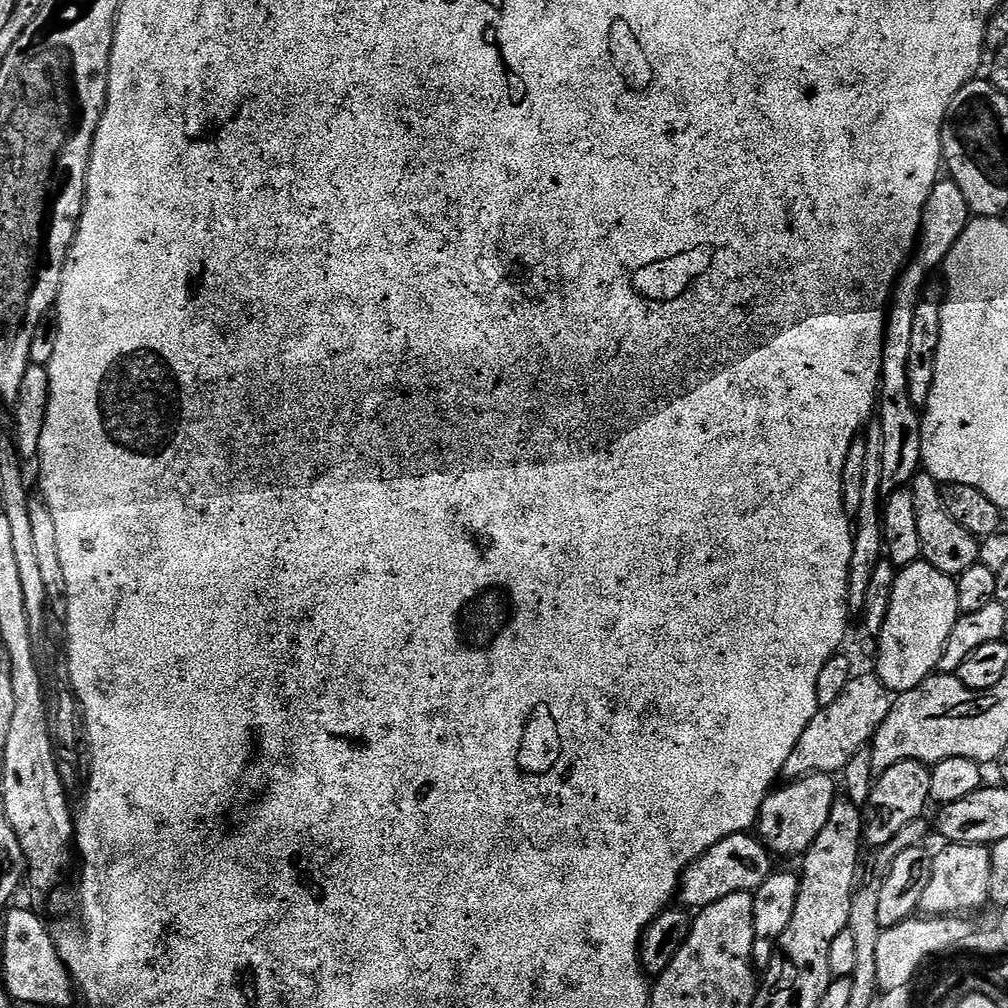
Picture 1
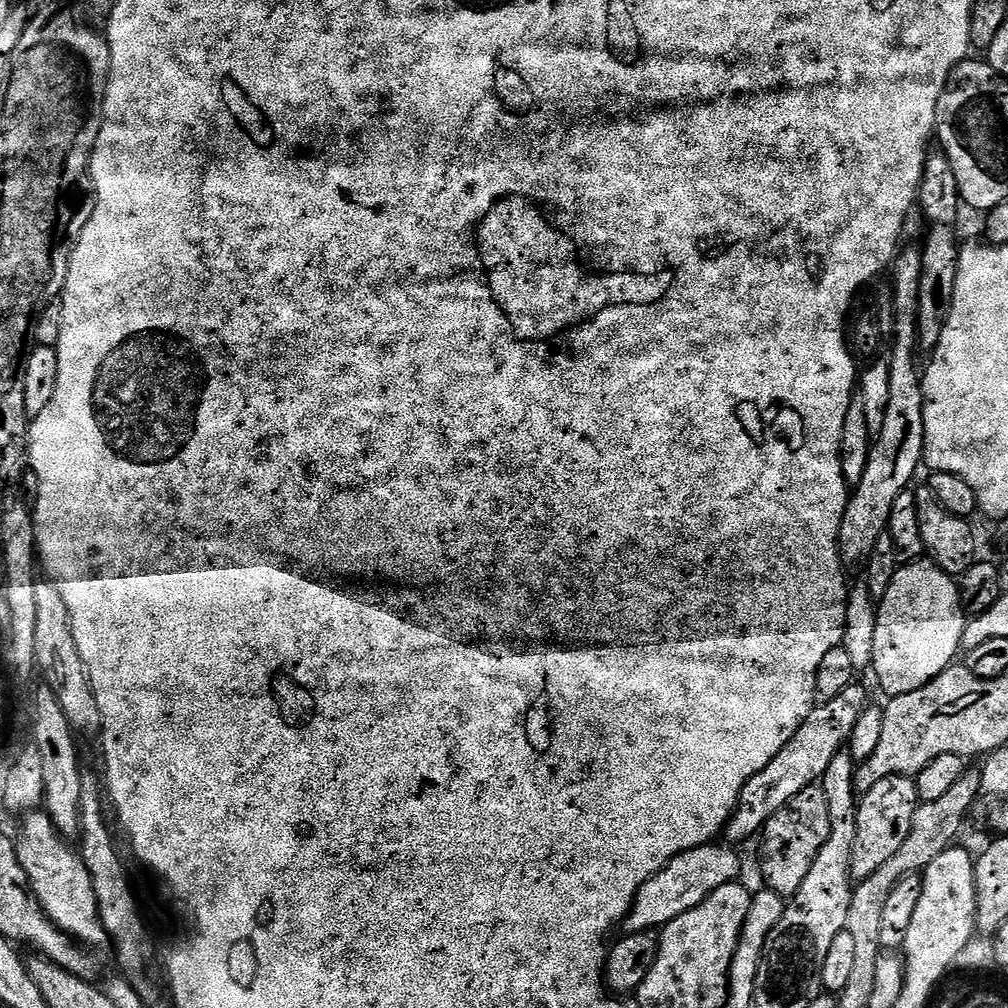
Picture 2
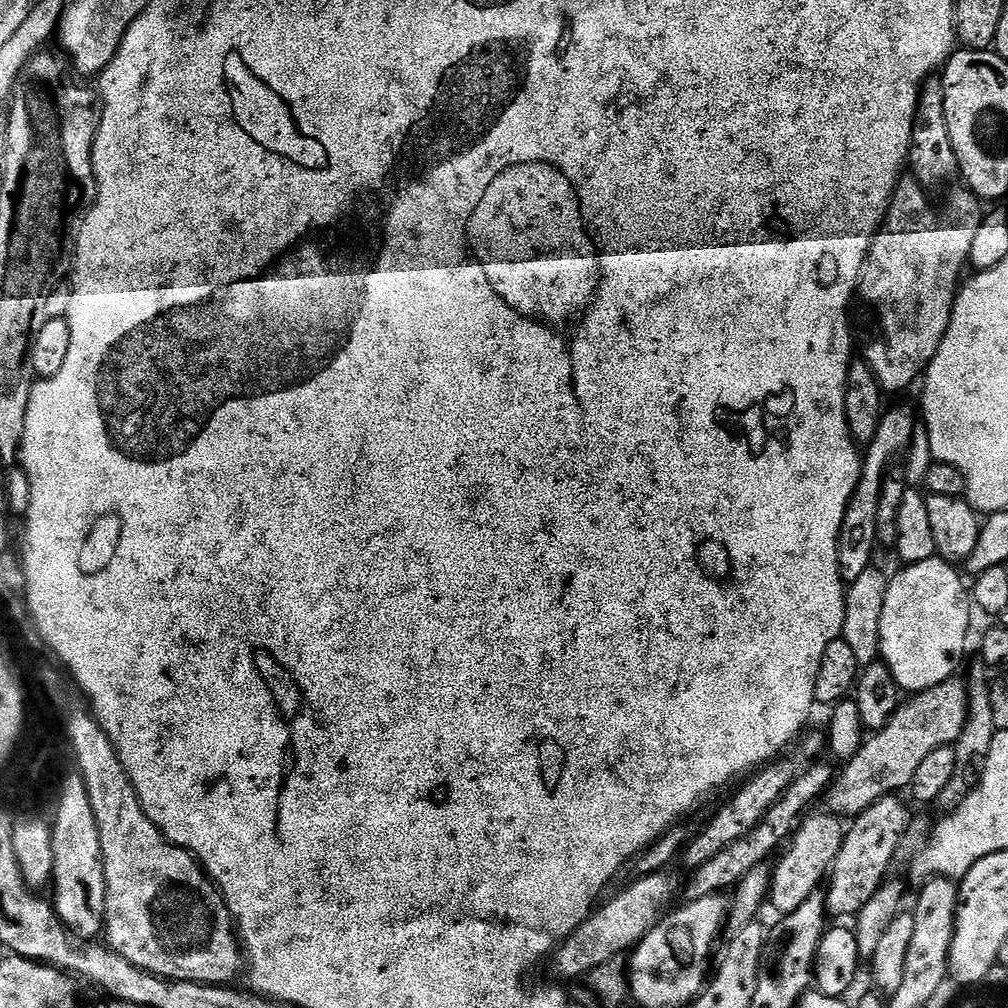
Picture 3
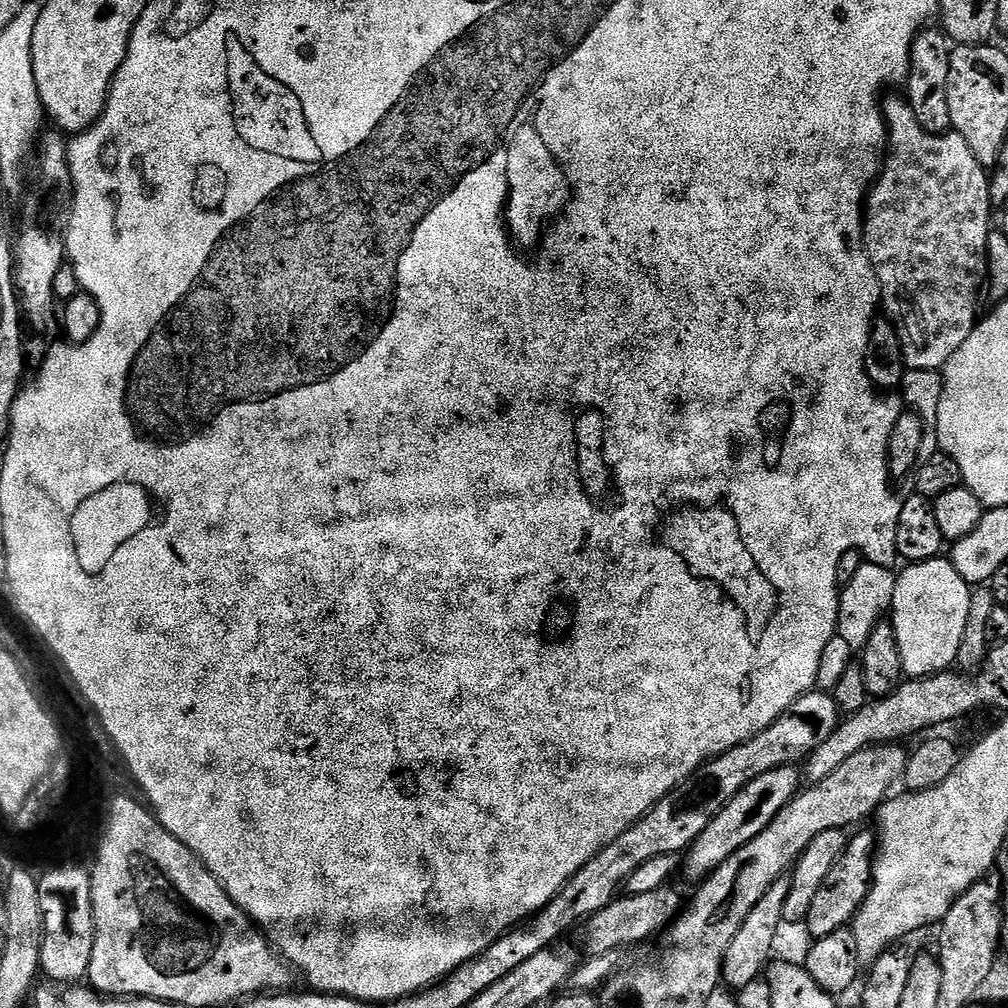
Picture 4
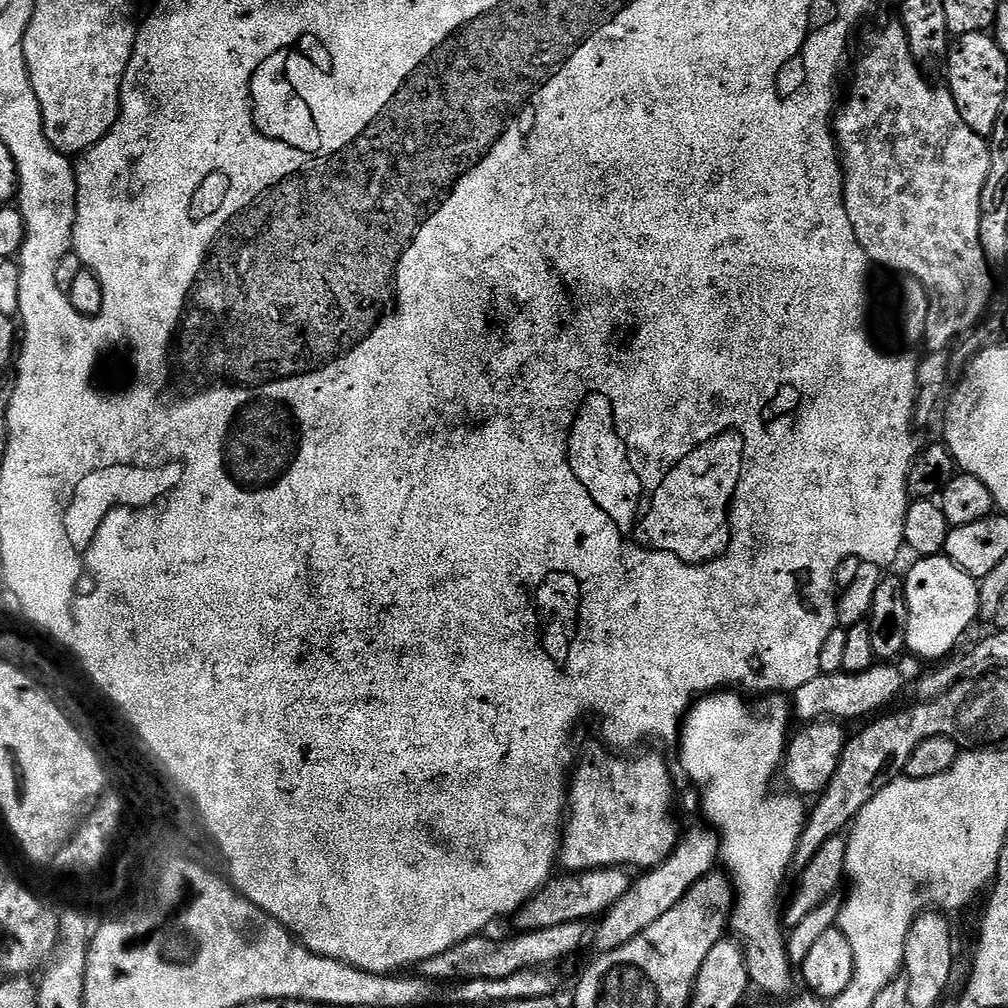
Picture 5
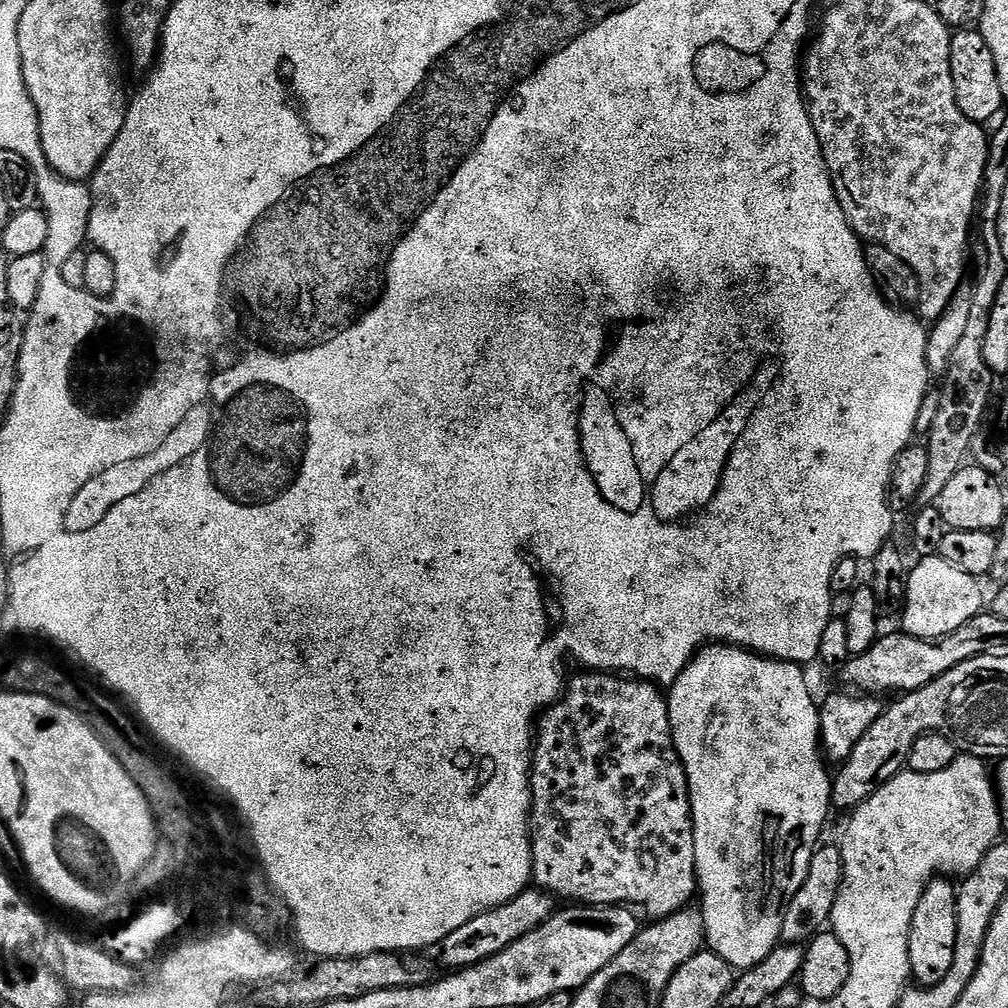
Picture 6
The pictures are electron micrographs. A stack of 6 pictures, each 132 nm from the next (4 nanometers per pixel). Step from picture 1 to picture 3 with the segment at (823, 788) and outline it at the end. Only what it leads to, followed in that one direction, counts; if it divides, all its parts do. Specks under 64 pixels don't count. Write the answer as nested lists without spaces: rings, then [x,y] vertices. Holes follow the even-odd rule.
[[[821,810],[817,816],[812,815],[805,815],[801,819],[790,843],[783,849],[782,855],[779,857],[780,862],[771,871],[770,904],[773,904],[780,914],[798,910],[798,906],[802,906],[802,902],[806,902],[806,898],[810,898],[810,894],[821,891],[822,885],[831,873],[832,863],[842,850],[846,831],[845,821],[824,810]]]

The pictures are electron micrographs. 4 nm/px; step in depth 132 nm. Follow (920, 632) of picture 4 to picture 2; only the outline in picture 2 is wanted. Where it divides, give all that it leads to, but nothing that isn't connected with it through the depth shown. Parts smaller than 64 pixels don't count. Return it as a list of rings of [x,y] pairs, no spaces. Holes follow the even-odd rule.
[[[908,562],[900,566],[894,574],[889,590],[886,592],[885,596],[878,601],[876,616],[877,625],[874,631],[874,650],[870,668],[872,672],[876,671],[876,680],[880,683],[881,690],[885,692],[885,697],[891,698],[893,696],[901,696],[902,694],[910,694],[910,690],[918,690],[922,686],[926,686],[926,682],[938,678],[938,674],[942,674],[942,670],[951,668],[954,661],[957,659],[958,653],[961,651],[960,643],[962,642],[966,617],[960,605],[960,589],[957,581],[953,579],[953,577],[947,576],[941,568],[936,567],[936,565],[931,562]]]

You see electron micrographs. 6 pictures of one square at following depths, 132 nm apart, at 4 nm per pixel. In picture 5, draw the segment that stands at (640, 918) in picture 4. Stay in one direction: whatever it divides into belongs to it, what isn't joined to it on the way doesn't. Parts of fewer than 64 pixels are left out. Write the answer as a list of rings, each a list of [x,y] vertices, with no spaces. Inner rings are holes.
[[[585,921],[562,922],[562,926],[550,926],[550,930],[534,930],[513,935],[513,940],[487,940],[487,935],[472,936],[455,944],[434,958],[426,958],[419,964],[419,975],[433,982],[459,982],[478,978],[510,978],[518,970],[527,968],[547,969],[566,956],[572,956],[584,943],[589,943],[590,928]]]

